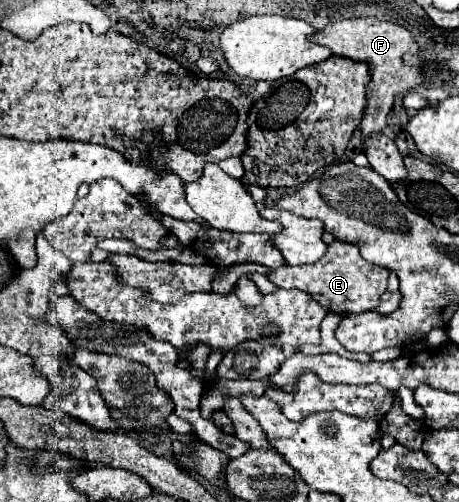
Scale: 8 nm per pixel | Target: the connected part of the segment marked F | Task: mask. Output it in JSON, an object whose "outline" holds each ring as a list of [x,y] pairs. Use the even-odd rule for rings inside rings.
{"outline":[[[358,17],[358,19],[342,19],[328,23],[324,29],[310,35],[310,41],[324,45],[332,51],[332,55],[350,57],[354,61],[364,61],[370,67],[370,83],[366,87],[366,111],[360,123],[362,135],[380,133],[386,127],[388,111],[394,103],[394,97],[398,93],[406,93],[408,89],[414,89],[422,83],[422,69],[416,67],[404,67],[402,55],[404,53],[418,53],[418,43],[412,39],[410,31],[402,25],[378,21],[374,17]]]}

